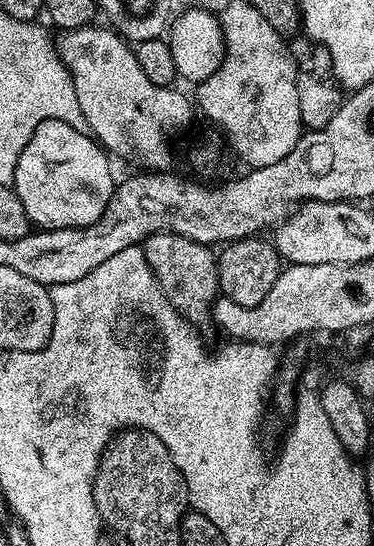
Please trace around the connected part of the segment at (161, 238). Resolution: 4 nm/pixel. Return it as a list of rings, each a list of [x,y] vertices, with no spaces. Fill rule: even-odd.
[[[153,233],[150,237],[145,238],[143,248],[147,255],[147,263],[151,267],[155,279],[160,283],[163,295],[167,295],[171,307],[175,307],[175,311],[179,311],[182,317],[194,327],[210,324],[213,305],[221,293],[217,253],[208,245],[195,243],[190,237],[175,235],[174,233]]]

